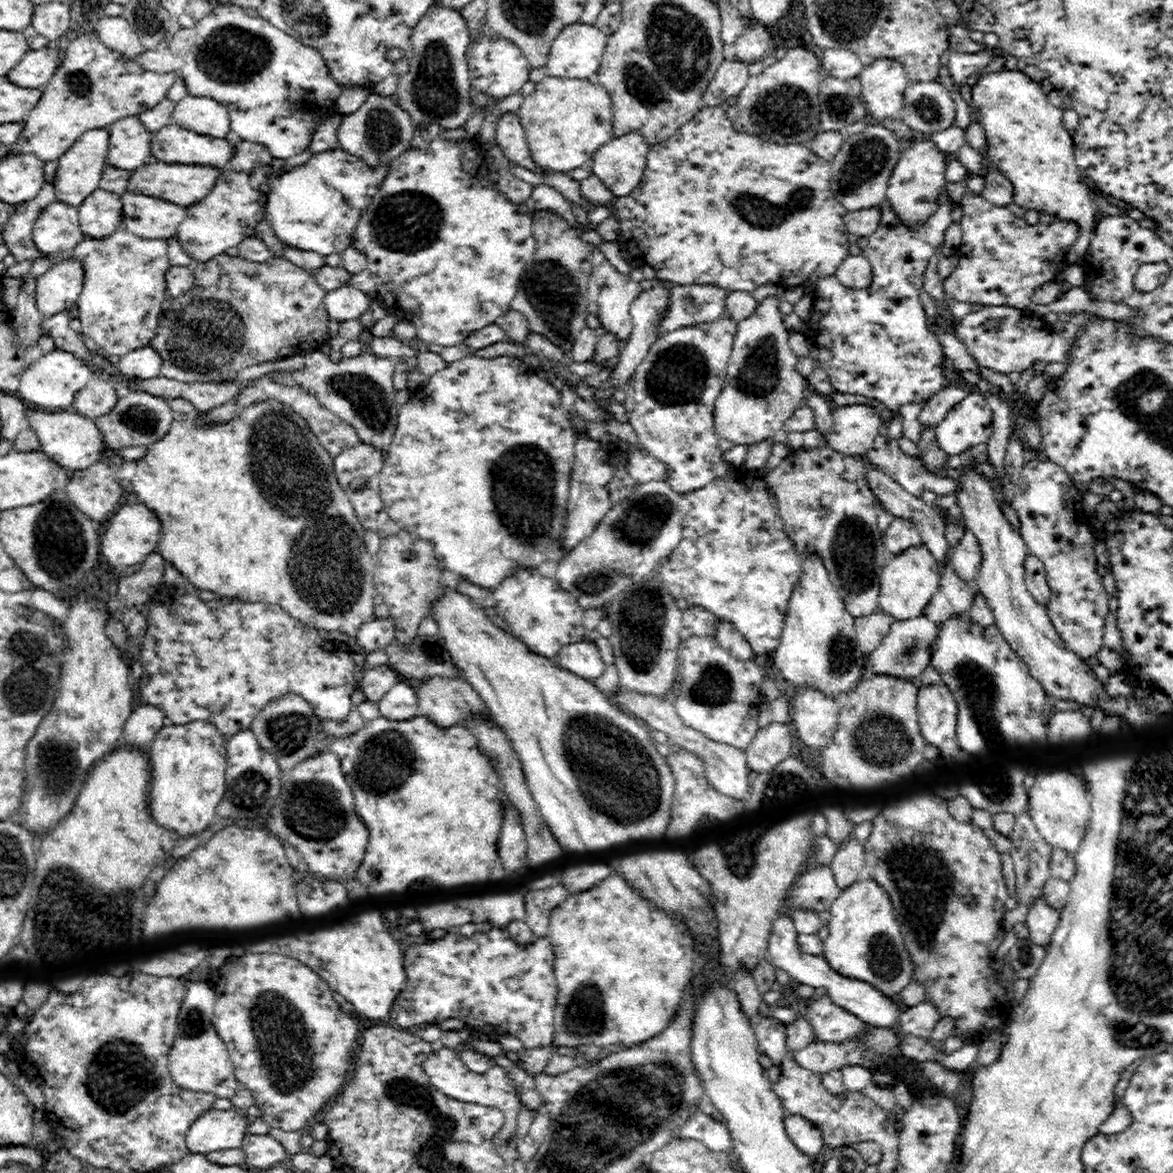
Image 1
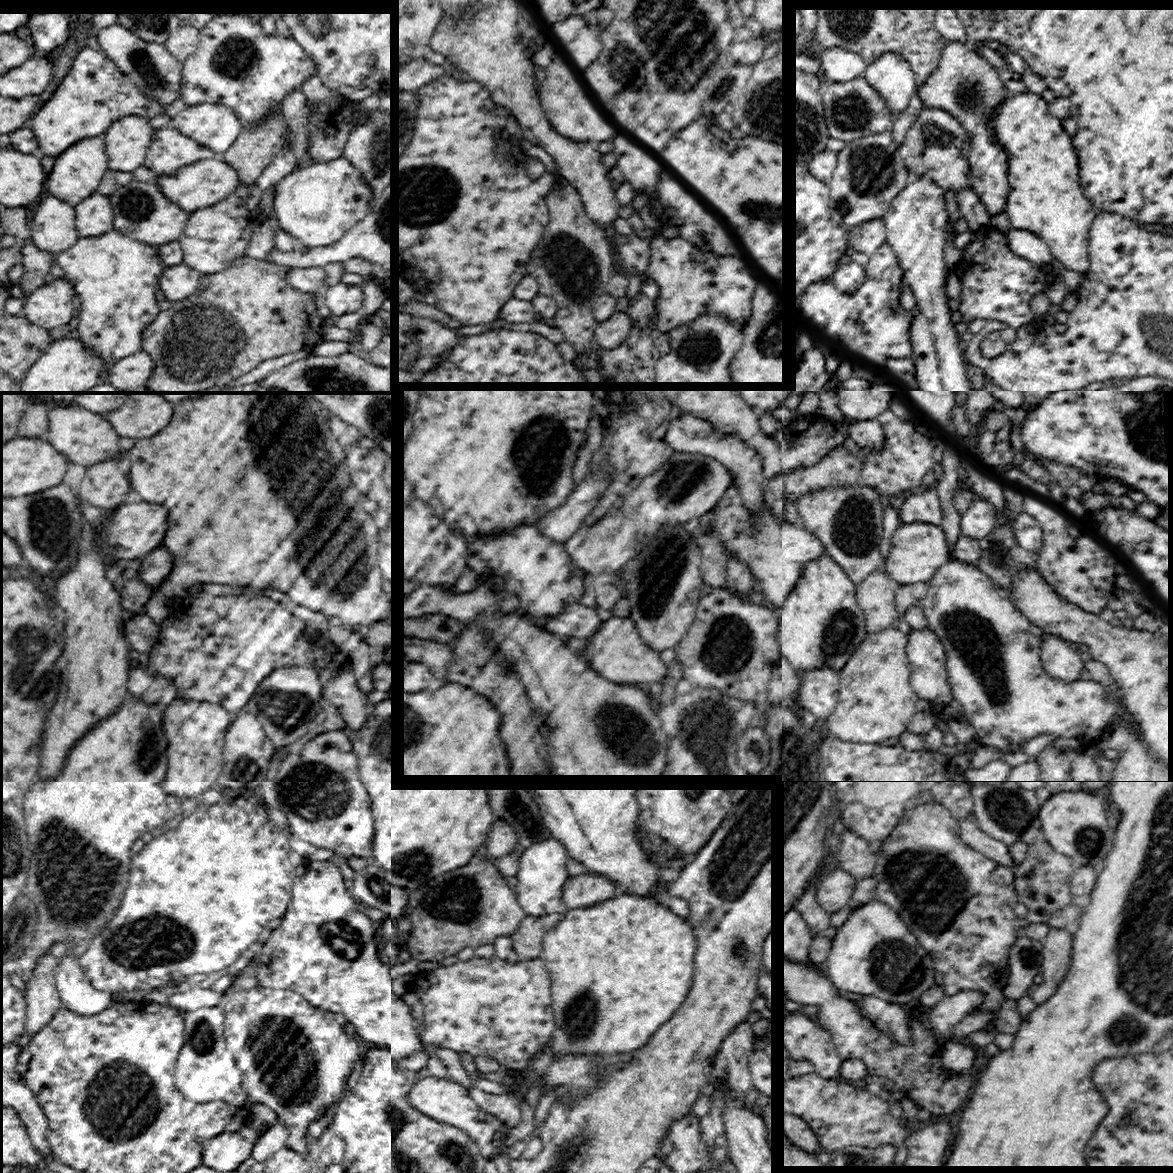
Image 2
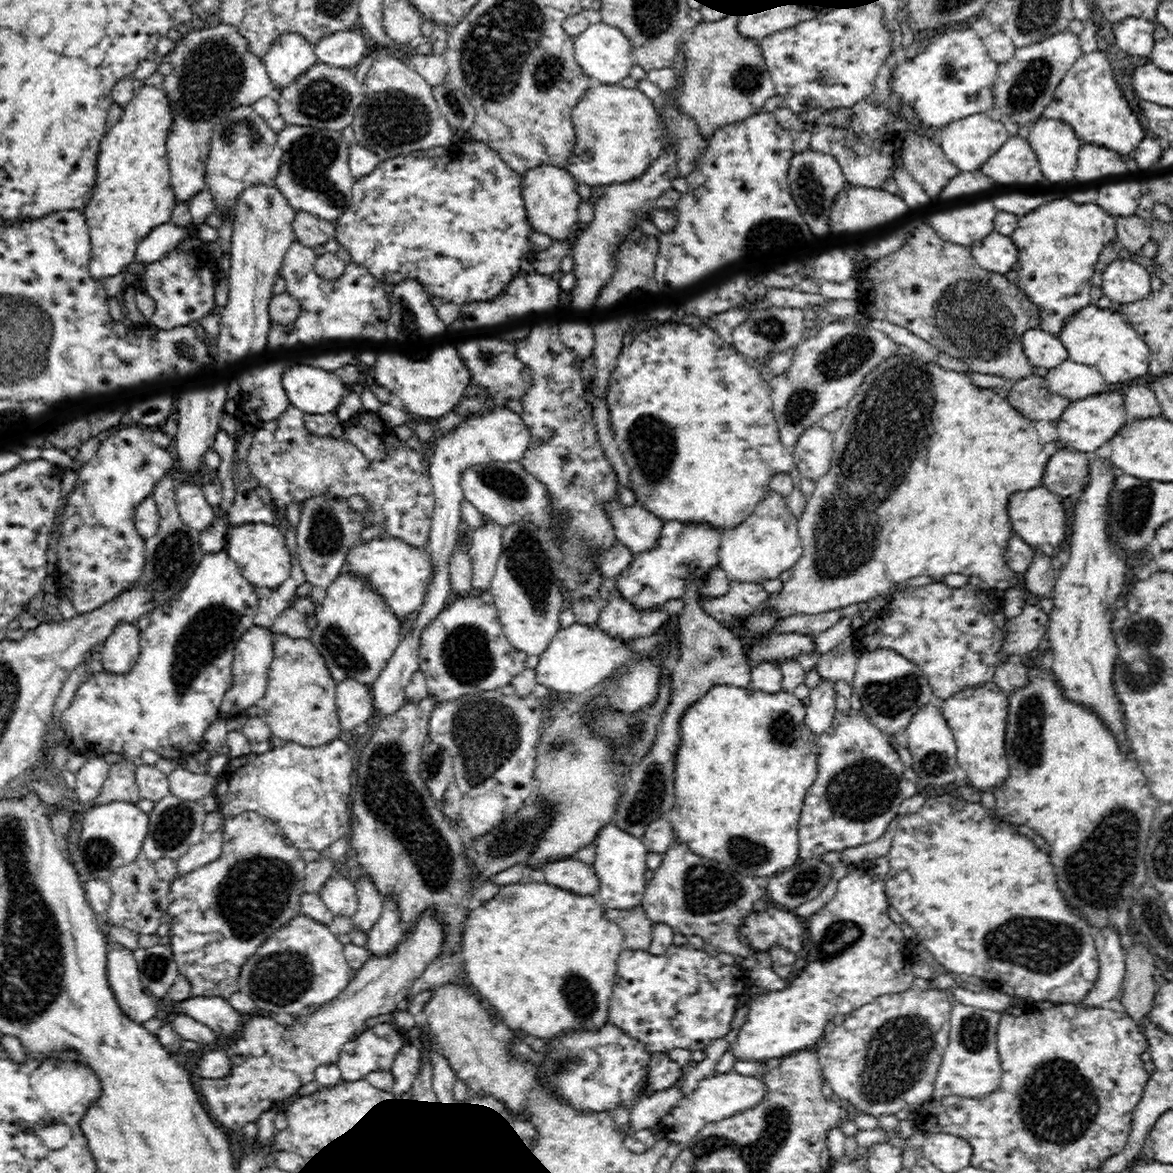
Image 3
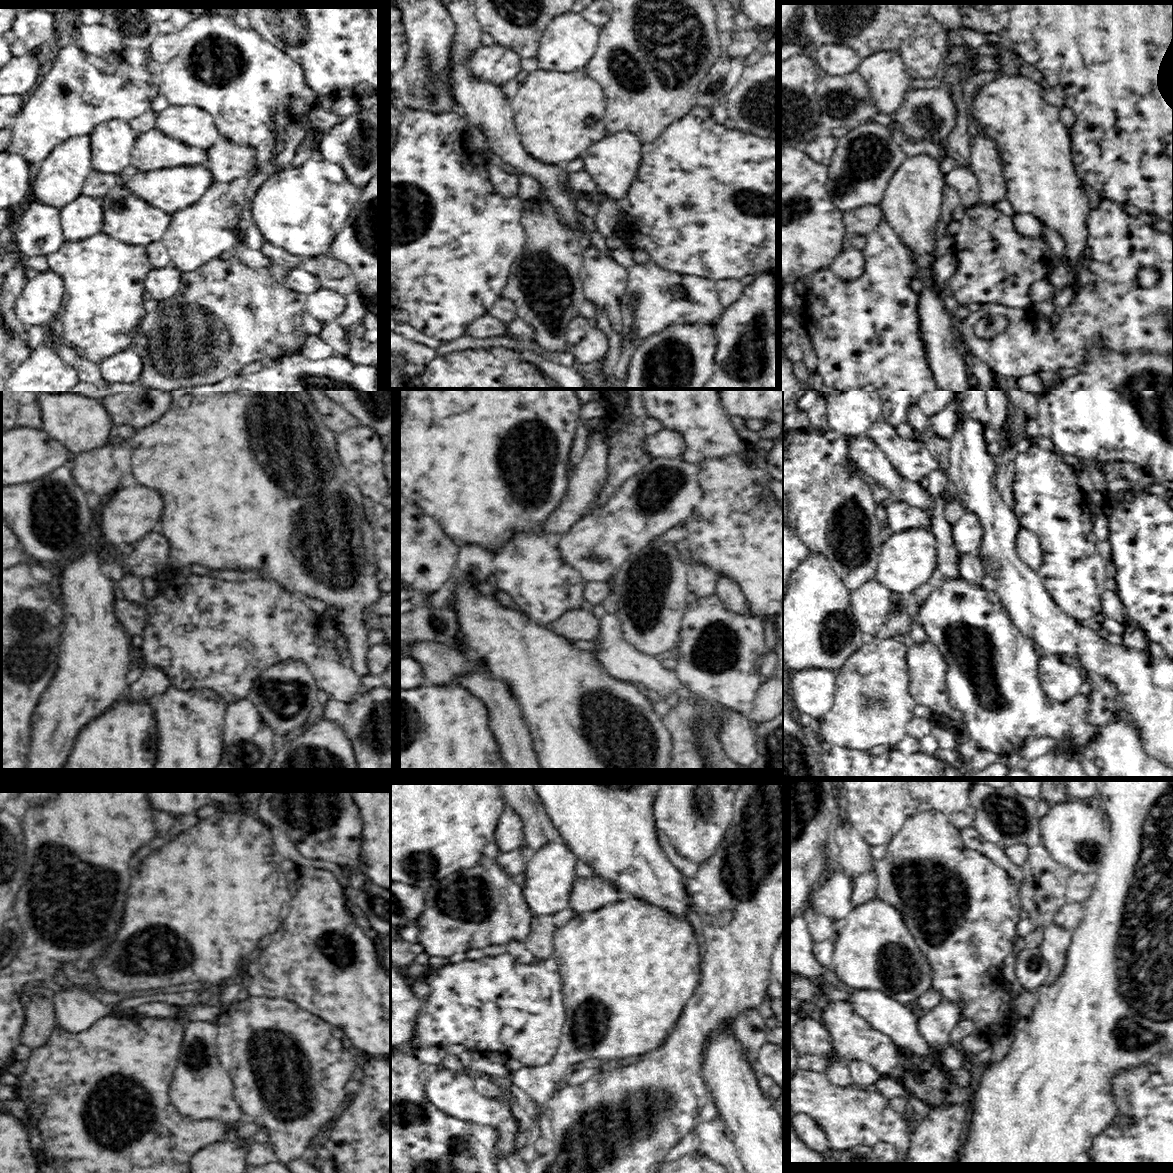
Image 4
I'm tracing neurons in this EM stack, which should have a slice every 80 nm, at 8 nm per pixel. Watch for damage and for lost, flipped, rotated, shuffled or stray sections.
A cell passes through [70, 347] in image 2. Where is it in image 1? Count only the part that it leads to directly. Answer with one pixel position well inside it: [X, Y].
[52, 382]

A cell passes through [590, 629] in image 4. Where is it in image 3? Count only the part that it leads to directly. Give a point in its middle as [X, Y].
[619, 619]

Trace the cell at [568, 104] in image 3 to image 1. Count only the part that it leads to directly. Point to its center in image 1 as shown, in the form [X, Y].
[656, 64]

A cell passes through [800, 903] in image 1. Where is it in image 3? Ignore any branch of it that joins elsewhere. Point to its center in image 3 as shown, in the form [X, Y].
[341, 897]

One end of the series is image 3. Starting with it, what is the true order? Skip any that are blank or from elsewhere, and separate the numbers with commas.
3, 2, 4, 1

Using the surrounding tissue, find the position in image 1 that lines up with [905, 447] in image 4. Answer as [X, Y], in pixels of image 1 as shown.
[906, 464]

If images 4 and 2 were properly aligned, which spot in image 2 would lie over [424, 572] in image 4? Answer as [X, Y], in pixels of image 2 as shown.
[432, 575]

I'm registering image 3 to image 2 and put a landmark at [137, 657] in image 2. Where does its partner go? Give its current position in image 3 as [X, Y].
[1038, 648]

